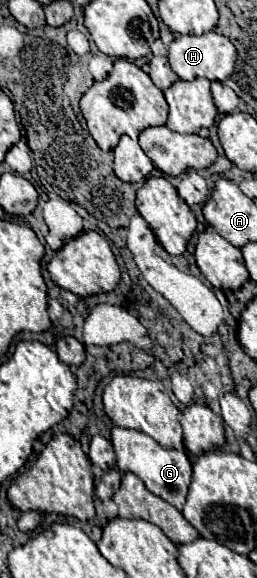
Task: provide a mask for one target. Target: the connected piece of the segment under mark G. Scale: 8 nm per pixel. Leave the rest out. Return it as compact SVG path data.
M118 426L112 428L112 446L114 446L114 452L116 452L118 468L122 472L136 474L152 494L160 496L162 500L172 504L176 510L182 510L182 506L186 502L190 478L192 478L192 462L190 462L186 452L162 448L148 434L138 432L138 430L118 428Z

